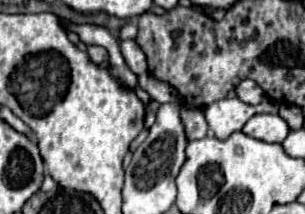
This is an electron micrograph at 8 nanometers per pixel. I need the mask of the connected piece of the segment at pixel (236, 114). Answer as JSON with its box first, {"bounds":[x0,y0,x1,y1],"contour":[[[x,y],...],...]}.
{"bounds":[204,97,279,139],"contour":[[[226,97],[220,99],[208,107],[204,107],[204,117],[208,121],[210,131],[218,137],[218,139],[228,139],[234,131],[240,131],[244,127],[244,123],[258,113],[277,114],[279,111],[279,103],[270,99],[262,100],[256,106],[248,105],[244,101],[240,101],[238,97]]]}

